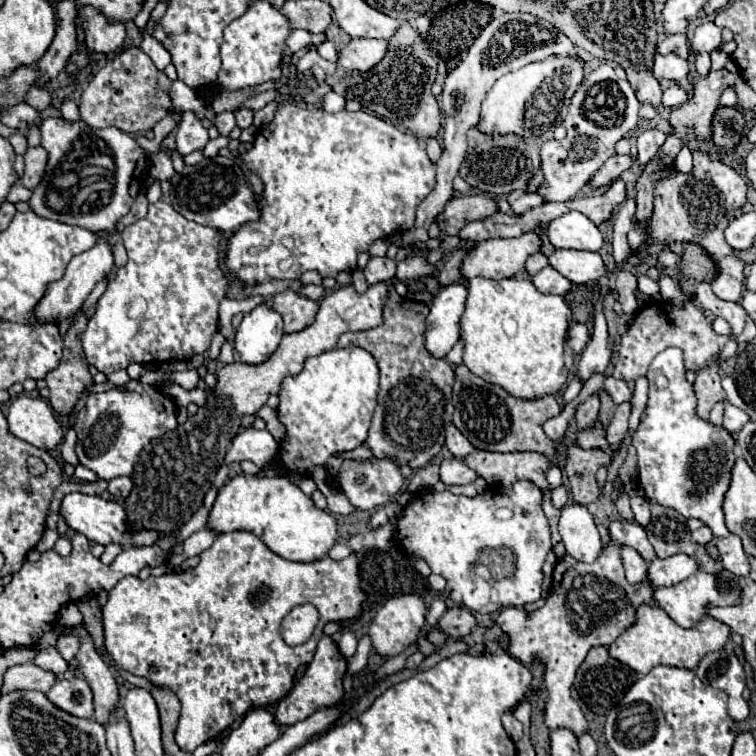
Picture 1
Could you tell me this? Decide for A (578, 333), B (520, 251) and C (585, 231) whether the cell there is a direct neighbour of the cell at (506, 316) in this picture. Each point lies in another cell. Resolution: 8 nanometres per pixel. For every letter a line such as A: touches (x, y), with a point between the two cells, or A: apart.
A: touches (567, 340)
B: touches (497, 279)
C: apart

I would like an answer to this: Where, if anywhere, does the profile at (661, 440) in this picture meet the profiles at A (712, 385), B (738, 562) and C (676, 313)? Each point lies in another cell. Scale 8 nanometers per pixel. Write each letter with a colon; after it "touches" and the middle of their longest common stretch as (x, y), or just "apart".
A: touches (697, 403)
B: touches (721, 536)
C: touches (665, 349)

